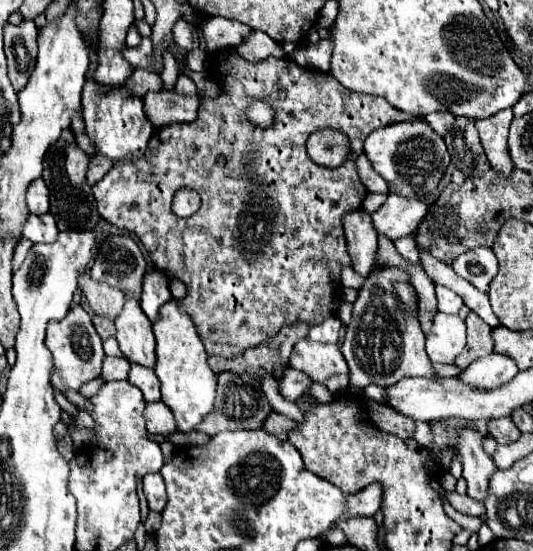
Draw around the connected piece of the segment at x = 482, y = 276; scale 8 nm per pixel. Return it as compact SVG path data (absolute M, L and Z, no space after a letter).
M475 248L455 258L455 272L481 292L489 290L489 282L495 278L497 266L499 264L491 248Z

